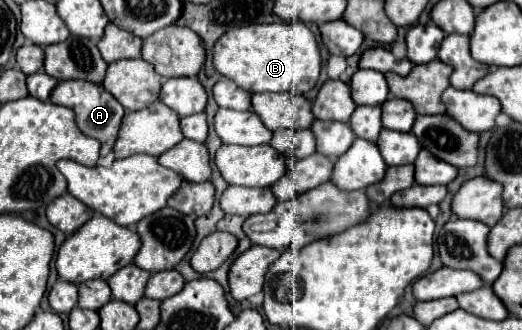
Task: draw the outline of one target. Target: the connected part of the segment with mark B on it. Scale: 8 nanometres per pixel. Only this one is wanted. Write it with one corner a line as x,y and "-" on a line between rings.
302,22
252,24
228,30
214,46
216,70
240,88
256,92
300,92
312,90
320,78
320,48
312,30

